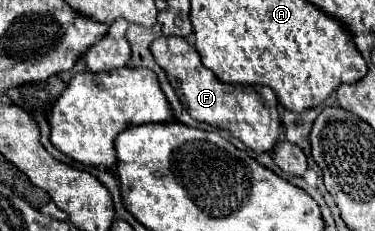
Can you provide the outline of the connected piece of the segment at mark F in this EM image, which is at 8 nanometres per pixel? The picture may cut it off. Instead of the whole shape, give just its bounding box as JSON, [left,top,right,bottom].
[151,37,281,153]

